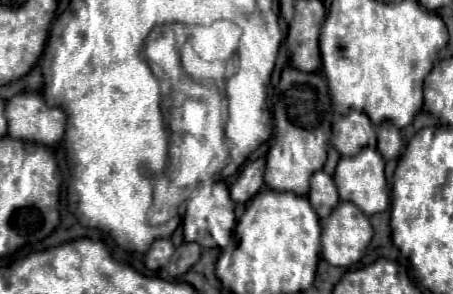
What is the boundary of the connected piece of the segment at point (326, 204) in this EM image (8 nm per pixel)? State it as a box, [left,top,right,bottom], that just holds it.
[309,170,339,218]

